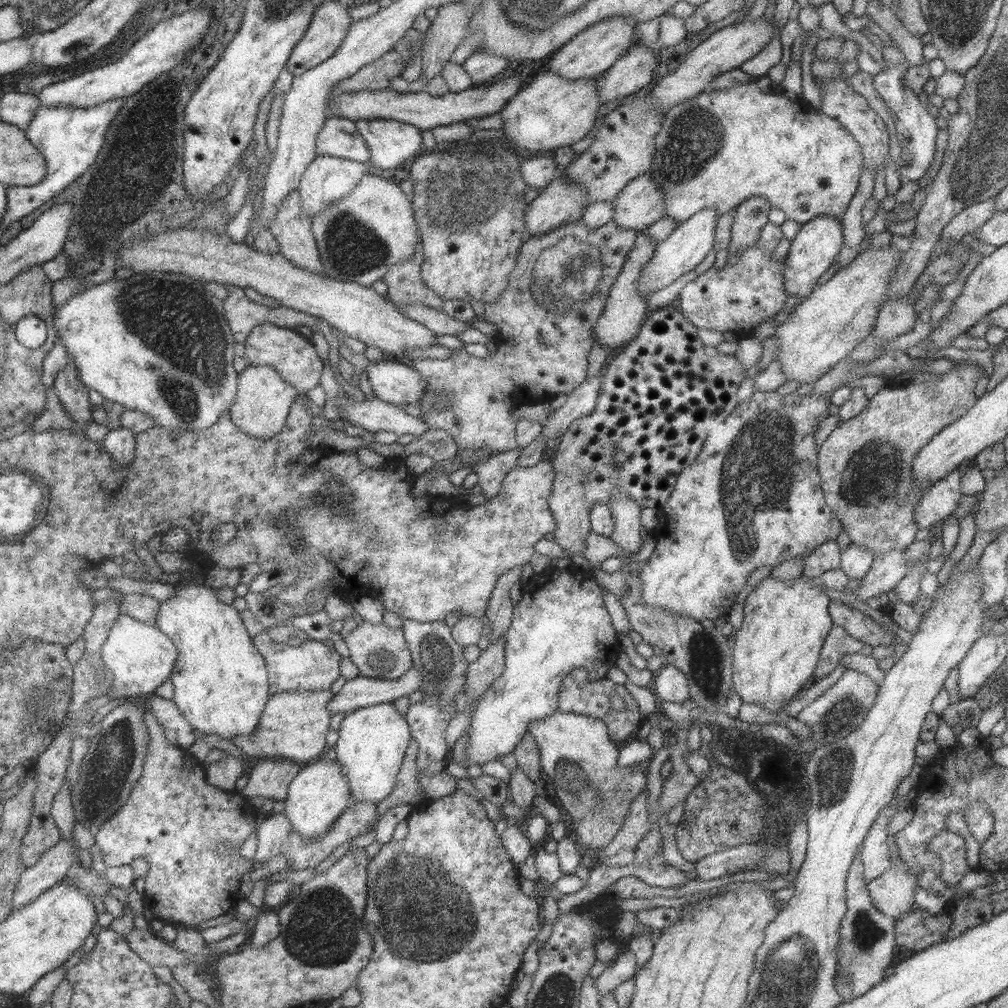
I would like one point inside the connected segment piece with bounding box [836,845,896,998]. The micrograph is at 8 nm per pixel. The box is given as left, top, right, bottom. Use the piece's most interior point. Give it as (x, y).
(867, 941)

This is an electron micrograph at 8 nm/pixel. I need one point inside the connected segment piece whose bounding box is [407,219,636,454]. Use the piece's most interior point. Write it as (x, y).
(538, 355)

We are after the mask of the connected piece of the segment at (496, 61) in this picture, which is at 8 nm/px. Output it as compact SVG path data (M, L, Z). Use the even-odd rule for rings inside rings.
M475 51L464 60L462 65L473 85L483 84L499 76L509 66L509 59Z

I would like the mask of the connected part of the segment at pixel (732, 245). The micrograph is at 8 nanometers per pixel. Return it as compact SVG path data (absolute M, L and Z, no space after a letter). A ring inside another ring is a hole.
M750 196L737 205L730 229L727 259L734 257L739 249L757 242L771 207L769 201L762 196Z

